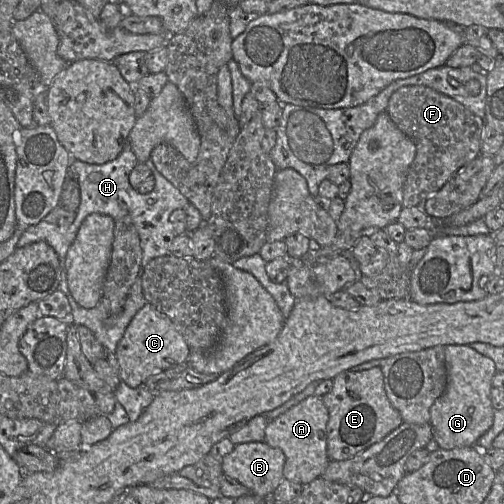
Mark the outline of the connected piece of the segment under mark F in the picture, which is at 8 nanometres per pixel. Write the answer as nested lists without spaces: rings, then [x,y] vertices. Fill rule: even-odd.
[[[421,85],[397,90],[390,97],[387,112],[416,145],[416,155],[403,186],[403,206],[423,209],[430,193],[441,189],[459,168],[481,154],[481,136],[486,122],[453,98]]]

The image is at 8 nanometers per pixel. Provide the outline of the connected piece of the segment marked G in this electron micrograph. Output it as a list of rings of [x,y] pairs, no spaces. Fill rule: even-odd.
[[[444,345],[447,384],[443,394],[430,408],[430,426],[433,439],[440,448],[475,446],[494,423],[494,407],[491,402],[493,378],[498,371],[494,361],[469,345]]]

